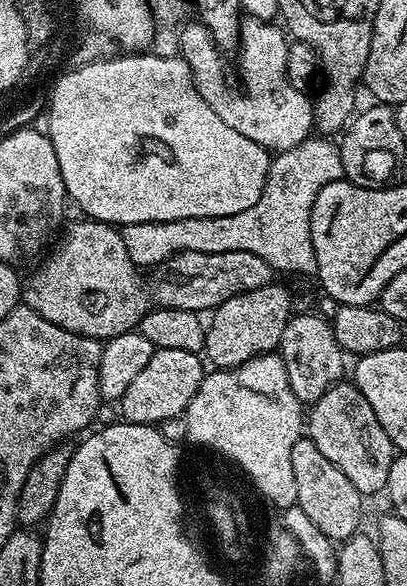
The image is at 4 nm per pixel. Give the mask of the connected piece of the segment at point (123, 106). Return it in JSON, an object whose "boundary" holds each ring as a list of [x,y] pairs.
{"boundary":[[[126,52],[121,56],[107,60],[105,65],[100,63],[77,65],[75,70],[68,72],[68,76],[60,76],[52,82],[54,87],[50,90],[50,119],[47,120],[45,129],[48,131],[52,148],[55,149],[56,159],[59,160],[64,188],[73,205],[79,206],[87,219],[106,222],[117,228],[145,222],[236,216],[236,212],[252,208],[252,204],[256,204],[256,200],[260,200],[264,192],[264,184],[272,161],[271,151],[256,144],[256,140],[248,140],[248,136],[240,136],[240,132],[235,132],[228,124],[224,124],[224,120],[220,120],[220,116],[216,116],[216,112],[212,112],[212,108],[204,104],[194,83],[192,72],[182,57],[158,56],[151,52]]]}

